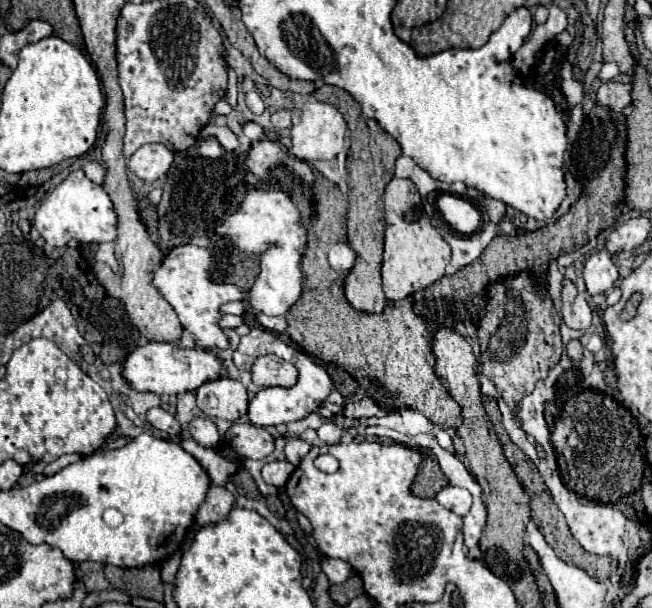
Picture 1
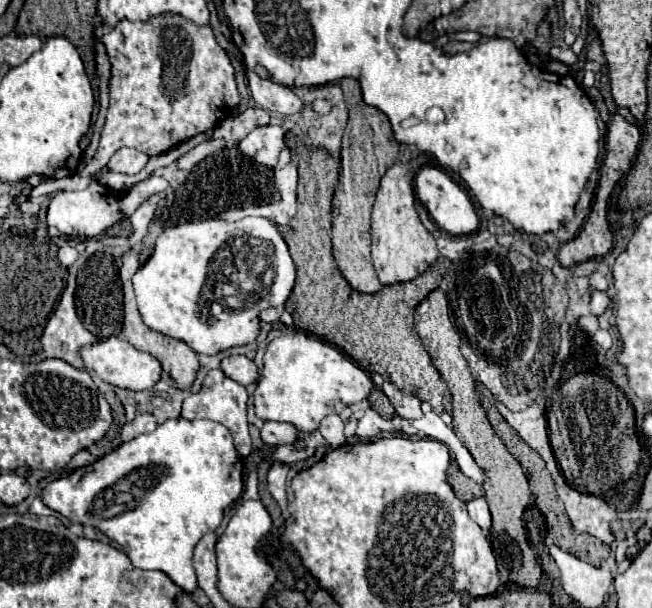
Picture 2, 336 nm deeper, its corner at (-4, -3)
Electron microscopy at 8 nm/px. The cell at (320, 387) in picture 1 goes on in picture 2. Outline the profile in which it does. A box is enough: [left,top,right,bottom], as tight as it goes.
[253,331,373,433]

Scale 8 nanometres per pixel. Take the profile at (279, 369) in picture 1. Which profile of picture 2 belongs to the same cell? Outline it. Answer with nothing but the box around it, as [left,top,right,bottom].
[221,355,257,385]

